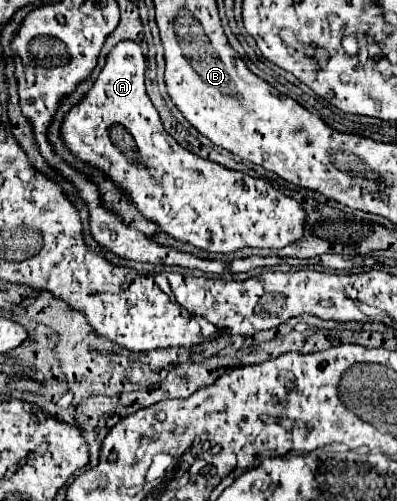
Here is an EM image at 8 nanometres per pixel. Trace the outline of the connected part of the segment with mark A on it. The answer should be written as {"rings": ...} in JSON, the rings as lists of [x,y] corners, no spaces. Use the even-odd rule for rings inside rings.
{"rings":[[[121,42],[109,54],[105,68],[101,70],[97,82],[83,98],[83,102],[65,116],[61,134],[67,148],[79,156],[83,162],[99,168],[107,174],[121,190],[129,194],[131,204],[151,222],[155,222],[161,230],[171,234],[175,240],[189,242],[197,248],[209,252],[235,252],[245,246],[249,248],[283,248],[291,242],[297,242],[303,236],[303,222],[305,210],[293,198],[285,196],[283,192],[275,190],[269,182],[251,178],[243,172],[227,170],[217,162],[199,158],[189,150],[181,148],[165,130],[159,120],[159,114],[145,92],[145,58],[141,54],[139,44],[135,42]],[[121,126],[131,138],[135,148],[121,150],[111,140],[111,128]]]}

